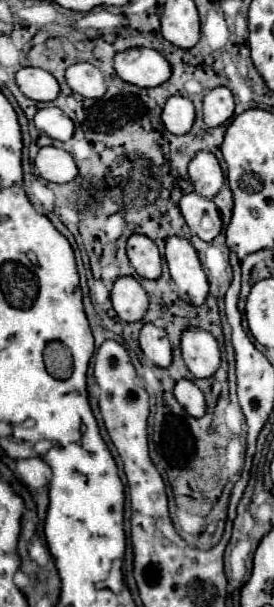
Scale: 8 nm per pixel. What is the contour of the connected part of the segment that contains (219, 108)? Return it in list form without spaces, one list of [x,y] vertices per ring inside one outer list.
[[[226,87],[210,89],[204,97],[204,123],[208,127],[218,127],[234,115],[234,95]]]

